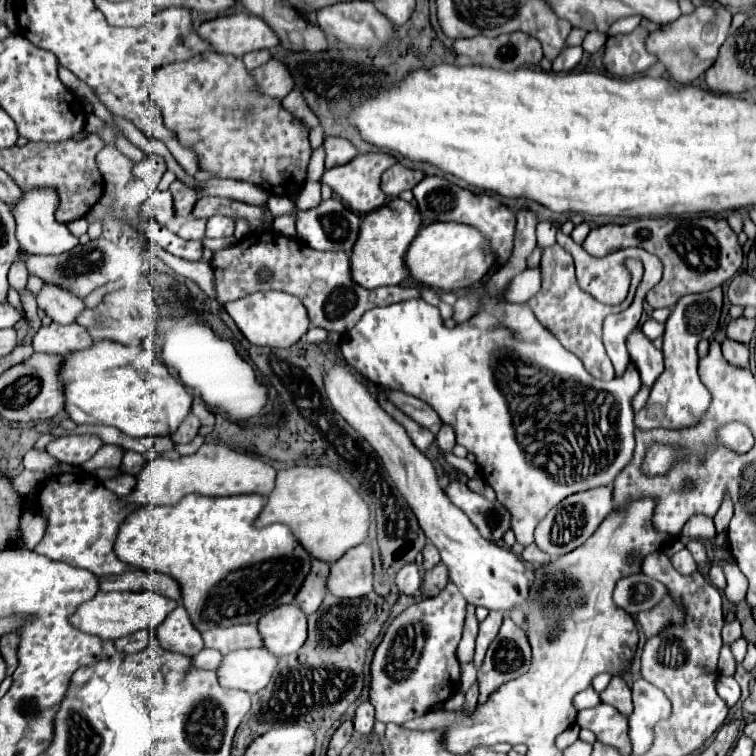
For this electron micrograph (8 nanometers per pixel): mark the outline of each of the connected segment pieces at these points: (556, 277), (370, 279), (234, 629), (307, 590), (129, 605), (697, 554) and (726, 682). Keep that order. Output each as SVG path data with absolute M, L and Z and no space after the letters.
M558 244L546 248L542 252L542 262L540 262L540 270L542 270L542 288L540 292L528 300L530 308L534 310L536 318L540 320L542 326L546 326L560 342L566 350L570 350L572 354L576 354L584 368L598 380L612 380L614 378L614 368L612 362L608 360L608 354L604 350L602 344L602 324L604 318L608 314L616 314L622 312L624 308L628 308L632 304L634 292L642 280L642 264L640 260L628 260L628 268L632 272L632 284L630 284L630 292L626 296L626 300L618 306L610 306L610 304L602 304L598 302L594 296L590 296L588 292L584 292L574 276L574 262L572 256L560 248Z
M394 198L380 206L376 212L364 216L360 226L360 240L356 240L356 250L352 250L352 278L364 288L378 288L386 284L400 284L404 282L410 272L404 262L408 246L416 238L422 226L420 212L402 198Z
M240 624L240 626L228 626L228 628L212 628L202 634L204 646L220 650L222 654L242 650L242 648L254 648L264 646L264 638L256 624Z
M314 560L312 564L312 572L308 574L308 580L304 580L304 588L300 588L300 592L296 594L296 602L304 608L306 614L312 614L320 608L324 596L328 594L328 574L330 572L330 564L322 562L322 560Z
M144 590L144 592L98 592L88 604L82 604L76 610L76 616L72 616L72 622L76 628L96 634L102 640L116 640L120 636L132 634L136 630L148 628L154 630L178 604L174 600L168 600L166 596L158 596L156 592Z
M688 540L686 548L692 552L692 556L696 558L698 566L704 566L706 564L706 548L704 548L704 542L700 542L700 540Z
M722 676L718 680L718 686L716 688L718 688L718 694L726 700L728 706L734 706L740 700L740 686L738 686L738 682L732 676L730 678Z

